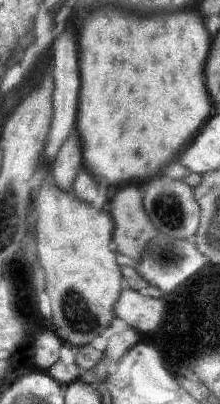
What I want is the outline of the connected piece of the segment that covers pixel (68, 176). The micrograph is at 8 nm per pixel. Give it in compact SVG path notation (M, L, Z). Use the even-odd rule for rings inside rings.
M69 136L69 142L65 142L50 165L53 182L63 192L71 192L71 186L81 170L81 150L75 136Z

